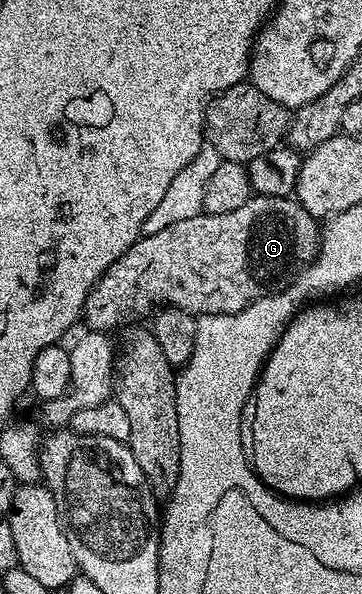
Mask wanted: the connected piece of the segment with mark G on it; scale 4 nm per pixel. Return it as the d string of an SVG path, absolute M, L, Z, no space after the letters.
M254 194L243 205L239 205L239 209L231 209L231 213L200 213L185 221L176 221L159 233L142 234L133 242L131 249L119 257L119 261L101 274L91 293L87 293L81 319L90 331L113 333L117 325L131 315L148 316L156 307L178 307L194 317L230 315L270 294L298 269L312 263L318 250L318 220L307 213L307 209L303 209L296 198Z

